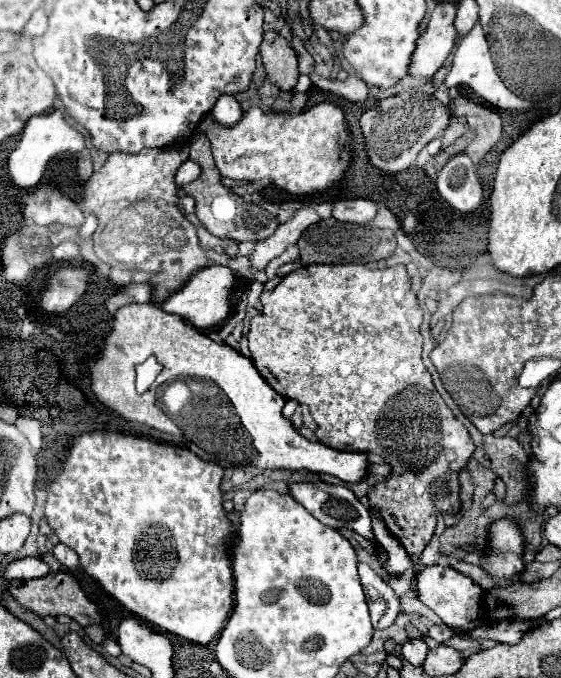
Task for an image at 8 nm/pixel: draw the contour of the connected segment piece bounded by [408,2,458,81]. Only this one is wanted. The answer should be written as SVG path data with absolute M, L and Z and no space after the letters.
M439 2L434 7L426 29L416 41L416 49L408 67L410 77L430 81L434 73L444 65L454 47L454 41L458 39L458 33L452 25L456 11L456 6L450 2Z

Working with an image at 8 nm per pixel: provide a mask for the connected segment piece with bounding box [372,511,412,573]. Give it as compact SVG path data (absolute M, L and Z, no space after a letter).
M372 511L372 527L374 527L374 535L378 539L378 543L386 549L388 553L388 563L386 563L386 571L388 573L404 573L406 569L412 569L412 559L410 555L406 555L406 551L402 551L402 545L386 531L382 519L378 519Z

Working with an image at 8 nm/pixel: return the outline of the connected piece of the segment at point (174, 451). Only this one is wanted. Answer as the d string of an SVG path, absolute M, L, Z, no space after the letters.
M96 431L96 433L84 433L74 439L72 449L68 453L68 459L64 463L62 473L50 483L48 487L48 501L46 501L46 519L54 533L58 535L60 543L68 545L74 549L80 557L82 569L92 575L94 579L100 581L100 585L116 597L128 611L136 613L138 617L158 625L160 629L180 635L192 643L198 645L208 645L222 629L228 619L228 613L232 609L232 593L234 593L234 581L232 581L232 571L230 571L230 559L226 559L226 547L230 547L230 535L234 535L232 523L226 517L226 511L222 507L222 491L220 491L220 481L222 481L224 469L216 463L202 461L198 455L184 447L174 447L174 445L162 445L154 439L142 439L142 437L132 437L132 435L122 435L122 433L110 433L110 431Z

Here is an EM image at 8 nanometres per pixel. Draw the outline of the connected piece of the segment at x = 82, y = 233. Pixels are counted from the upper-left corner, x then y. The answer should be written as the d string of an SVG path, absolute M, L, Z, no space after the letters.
M88 215L86 217L86 223L80 227L80 231L78 231L78 239L80 241L86 241L86 239L90 239L90 235L96 231L96 217L94 215Z

